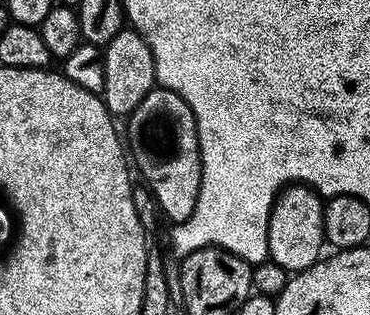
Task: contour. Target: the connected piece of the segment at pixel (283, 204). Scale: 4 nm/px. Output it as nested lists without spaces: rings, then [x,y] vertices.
[[[289,186],[285,189],[280,196],[278,196],[277,203],[274,206],[274,211],[271,213],[270,219],[270,256],[269,258],[274,262],[276,265],[280,265],[283,267],[285,271],[291,273],[297,273],[300,271],[307,271],[308,269],[312,269],[314,264],[319,262],[323,258],[324,252],[322,252],[322,243],[323,247],[324,244],[327,242],[326,238],[326,203],[321,195],[318,194],[317,191],[314,190],[313,187],[309,186]]]

